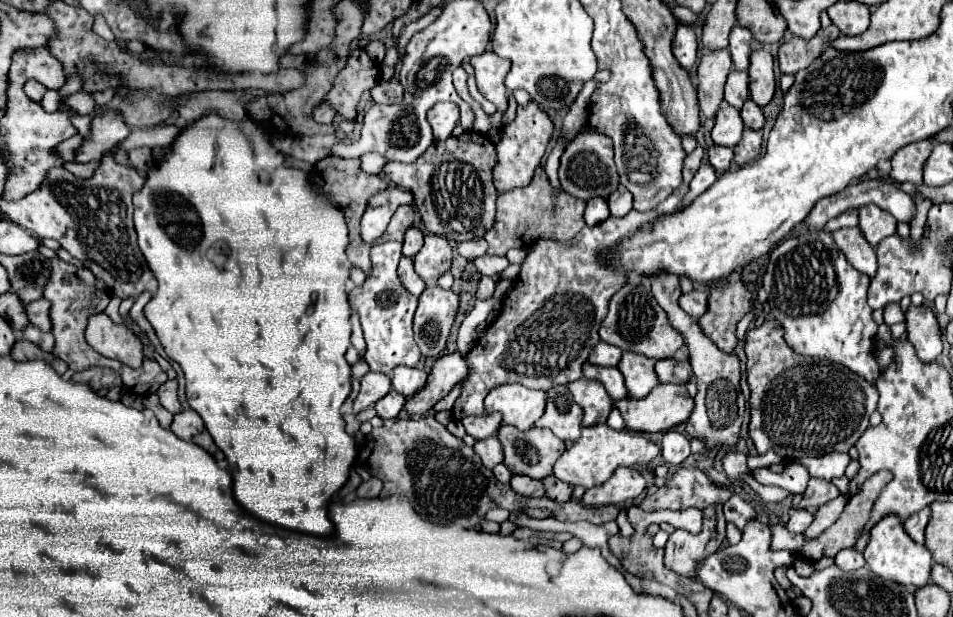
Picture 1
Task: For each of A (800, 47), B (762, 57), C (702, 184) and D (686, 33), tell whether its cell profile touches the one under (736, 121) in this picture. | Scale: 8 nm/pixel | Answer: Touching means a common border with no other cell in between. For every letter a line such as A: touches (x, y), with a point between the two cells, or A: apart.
A: apart
B: apart
C: apart
D: apart

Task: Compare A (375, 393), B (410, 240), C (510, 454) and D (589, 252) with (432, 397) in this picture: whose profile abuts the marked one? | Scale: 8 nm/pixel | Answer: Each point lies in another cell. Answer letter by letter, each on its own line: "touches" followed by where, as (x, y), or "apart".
A: apart
B: apart
C: apart
D: touches (468, 367)

